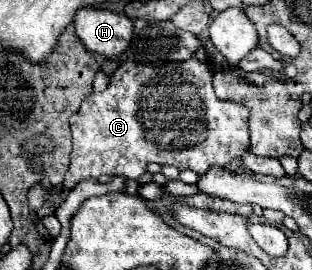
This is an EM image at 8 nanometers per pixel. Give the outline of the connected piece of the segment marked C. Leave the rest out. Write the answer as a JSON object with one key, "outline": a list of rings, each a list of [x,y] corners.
{"outline":[[[196,58],[194,60],[186,60],[182,64],[170,64],[166,68],[154,68],[154,66],[142,66],[142,64],[136,64],[134,60],[126,60],[120,64],[120,68],[116,72],[112,72],[110,76],[110,84],[104,92],[94,92],[90,96],[86,96],[86,100],[82,102],[80,110],[76,114],[70,116],[70,128],[72,128],[72,138],[74,138],[74,148],[72,148],[72,154],[70,154],[70,168],[66,172],[66,180],[64,180],[64,186],[66,188],[74,188],[80,180],[86,180],[86,178],[98,178],[102,174],[122,174],[126,178],[140,178],[144,172],[146,172],[146,166],[150,162],[158,162],[160,166],[164,164],[170,164],[170,166],[176,166],[178,170],[194,170],[196,174],[206,174],[210,168],[224,168],[226,164],[230,164],[234,158],[242,156],[242,152],[248,148],[248,108],[242,106],[242,104],[236,104],[236,102],[228,102],[228,100],[218,100],[216,94],[214,94],[214,88],[212,88],[212,68],[208,64],[202,64],[198,62]]]}

